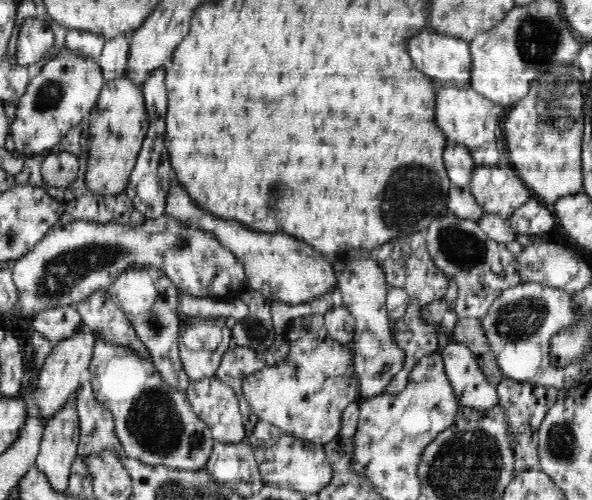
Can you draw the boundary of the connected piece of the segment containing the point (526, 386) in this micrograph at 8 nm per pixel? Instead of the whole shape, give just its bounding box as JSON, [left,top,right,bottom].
[496,377,559,475]

